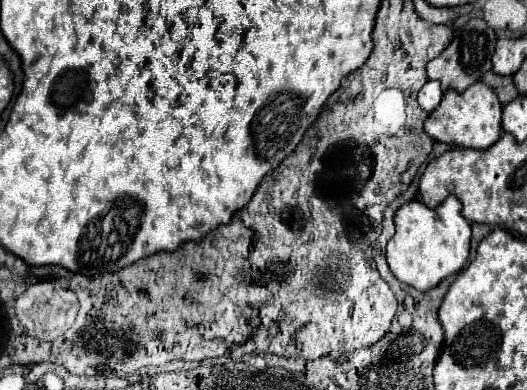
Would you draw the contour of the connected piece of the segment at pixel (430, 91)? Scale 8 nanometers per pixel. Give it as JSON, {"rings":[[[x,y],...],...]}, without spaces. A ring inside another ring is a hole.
{"rings":[[[427,81],[427,83],[421,87],[421,91],[419,91],[419,95],[417,95],[417,101],[419,101],[421,109],[425,109],[427,113],[431,113],[431,111],[441,103],[441,97],[443,97],[443,91],[441,91],[439,83]]]}

